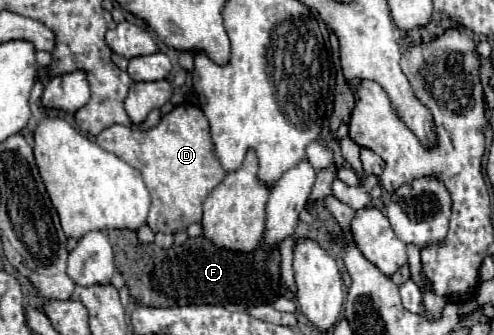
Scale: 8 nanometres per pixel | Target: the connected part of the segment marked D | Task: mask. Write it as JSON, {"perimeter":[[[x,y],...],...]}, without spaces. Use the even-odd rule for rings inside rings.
{"perimeter":[[[189,102],[175,106],[149,130],[113,124],[97,136],[97,144],[143,174],[145,186],[151,194],[147,224],[153,232],[177,232],[193,222],[201,222],[203,200],[227,174],[215,156],[215,144],[205,114]]]}

